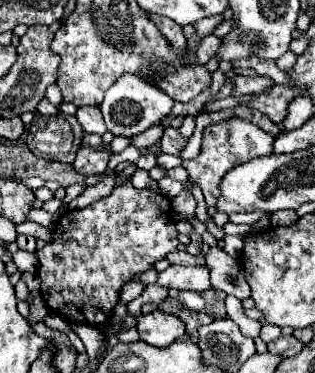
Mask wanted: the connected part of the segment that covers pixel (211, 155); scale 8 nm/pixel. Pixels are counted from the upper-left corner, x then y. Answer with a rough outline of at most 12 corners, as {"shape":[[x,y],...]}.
{"shape":[[257,125],[205,127],[201,153],[183,161],[213,207],[219,181],[269,155],[275,139]]}

